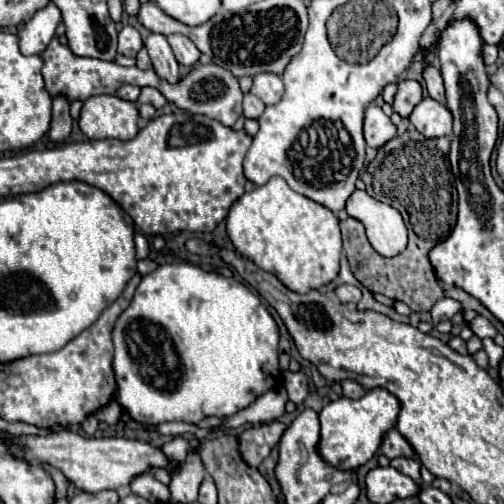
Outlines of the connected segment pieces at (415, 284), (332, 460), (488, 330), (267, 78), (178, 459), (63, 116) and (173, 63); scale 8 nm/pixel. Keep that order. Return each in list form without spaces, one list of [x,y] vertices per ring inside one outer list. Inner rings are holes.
[[[409,128],[405,134],[395,136],[385,146],[379,148],[375,160],[367,166],[363,182],[367,184],[365,192],[375,196],[379,202],[385,202],[397,208],[409,228],[409,246],[393,258],[385,258],[373,250],[363,232],[355,232],[355,220],[343,220],[341,236],[343,250],[349,258],[355,278],[369,290],[385,294],[387,298],[405,302],[413,312],[429,312],[431,306],[443,298],[443,288],[439,286],[433,266],[429,262],[429,250],[443,242],[453,226],[453,176],[449,168],[449,142],[445,138],[425,138],[415,128]]]
[[[385,388],[367,390],[365,396],[359,400],[349,400],[341,396],[339,400],[329,402],[319,414],[321,420],[321,442],[317,448],[319,454],[325,458],[327,464],[341,470],[363,466],[379,450],[385,432],[389,432],[397,424],[399,410],[401,410],[399,400]]]
[[[481,316],[473,318],[473,320],[469,322],[469,328],[471,328],[473,334],[479,336],[481,340],[483,340],[483,338],[493,338],[493,336],[497,334],[497,330],[493,328],[493,324],[491,324],[487,318],[481,318]]]
[[[257,74],[253,78],[253,86],[251,86],[251,94],[255,94],[257,98],[261,98],[265,104],[277,104],[283,96],[283,80],[277,74]]]
[[[175,436],[173,440],[169,440],[167,444],[161,446],[161,450],[165,452],[167,456],[167,466],[165,470],[175,476],[179,472],[179,464],[185,462],[185,456],[189,452],[189,448],[197,448],[199,446],[199,440],[197,438],[183,438],[183,436]]]
[[[65,96],[53,98],[53,112],[51,112],[51,128],[47,132],[51,142],[63,142],[71,134],[71,116],[69,116],[69,102]]]
[[[149,34],[149,38],[145,40],[145,48],[149,52],[149,58],[153,62],[153,70],[157,72],[157,76],[167,80],[169,84],[181,82],[183,76],[179,72],[179,64],[163,34]]]

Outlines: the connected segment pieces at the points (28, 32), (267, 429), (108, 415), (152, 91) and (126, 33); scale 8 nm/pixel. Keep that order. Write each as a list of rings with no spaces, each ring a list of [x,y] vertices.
[[[49,2],[47,8],[39,10],[25,24],[25,28],[17,32],[21,54],[41,54],[55,36],[55,28],[59,22],[61,22],[61,12],[53,2]]]
[[[269,422],[269,424],[257,424],[243,430],[239,434],[239,450],[243,460],[249,466],[259,466],[259,462],[267,458],[271,448],[279,442],[285,428],[287,426],[281,422]]]
[[[113,400],[109,402],[105,408],[101,408],[97,414],[95,414],[101,422],[107,422],[107,424],[117,424],[121,420],[121,406]]]
[[[141,88],[141,96],[137,102],[139,104],[151,104],[155,108],[163,108],[167,104],[165,96],[157,88]]]
[[[123,26],[119,30],[119,54],[135,58],[141,48],[143,48],[143,42],[139,32],[133,26]]]

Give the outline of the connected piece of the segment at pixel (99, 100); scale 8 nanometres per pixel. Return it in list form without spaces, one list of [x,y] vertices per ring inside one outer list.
[[[91,96],[83,102],[79,128],[87,138],[117,138],[131,140],[137,132],[139,110],[133,102],[121,100],[119,96]]]

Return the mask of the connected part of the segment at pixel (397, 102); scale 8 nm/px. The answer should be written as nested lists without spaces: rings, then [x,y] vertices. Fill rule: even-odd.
[[[399,80],[397,94],[393,100],[393,110],[401,118],[407,118],[413,112],[413,108],[421,102],[421,98],[423,98],[423,90],[417,80]]]

